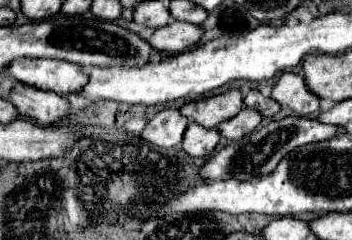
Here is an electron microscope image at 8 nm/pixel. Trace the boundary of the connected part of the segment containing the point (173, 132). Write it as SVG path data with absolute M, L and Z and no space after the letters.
M167 108L167 110L157 112L149 120L141 138L149 140L151 144L157 144L157 146L171 148L171 146L177 146L183 140L187 124L189 124L189 120L185 116L181 116L179 110Z

